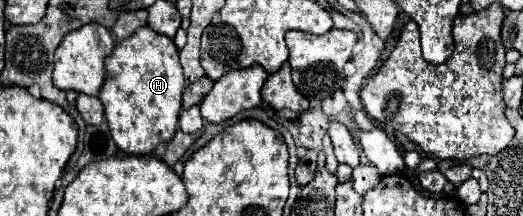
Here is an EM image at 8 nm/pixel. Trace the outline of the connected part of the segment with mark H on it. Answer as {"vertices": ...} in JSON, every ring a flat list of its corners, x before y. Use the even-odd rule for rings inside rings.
{"vertices":[[149,26,139,28,135,36,119,40,105,60,107,78,99,90,99,100,105,108,105,118,111,136,121,152,125,154,151,154,159,142,169,142,177,130,177,120,181,114,181,94,185,88,183,70,179,64,179,52,171,38,151,30]]}

